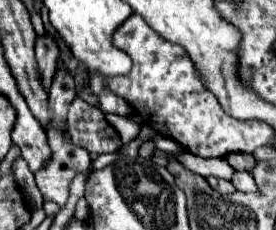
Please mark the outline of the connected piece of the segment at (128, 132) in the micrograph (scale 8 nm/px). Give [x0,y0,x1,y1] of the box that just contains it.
[105,113,143,145]

